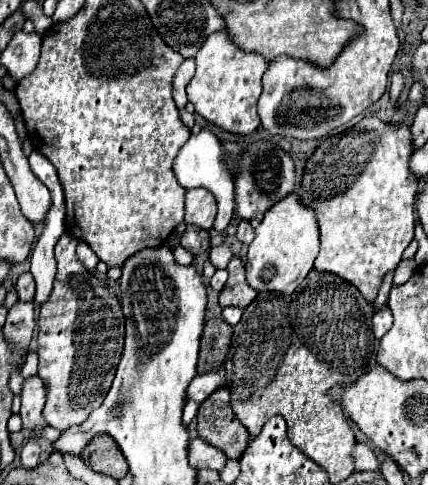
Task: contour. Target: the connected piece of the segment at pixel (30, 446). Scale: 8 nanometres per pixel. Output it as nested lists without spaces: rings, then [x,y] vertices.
[[[30,439],[30,441],[22,447],[22,451],[20,451],[22,467],[24,467],[24,469],[36,467],[36,465],[38,465],[38,455],[40,455],[40,447],[38,447],[38,443],[36,443],[34,439]]]

